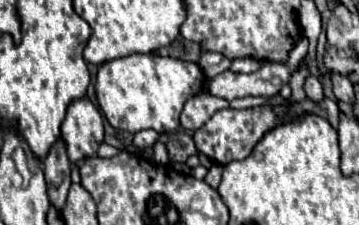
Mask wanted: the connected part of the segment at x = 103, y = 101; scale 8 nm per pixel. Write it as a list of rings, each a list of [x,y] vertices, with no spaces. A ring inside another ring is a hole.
[[[134,53],[100,65],[96,75],[96,97],[104,117],[118,131],[138,133],[142,129],[154,129],[158,133],[170,133],[180,127],[182,107],[188,97],[202,91],[204,79],[198,63],[156,53]]]

